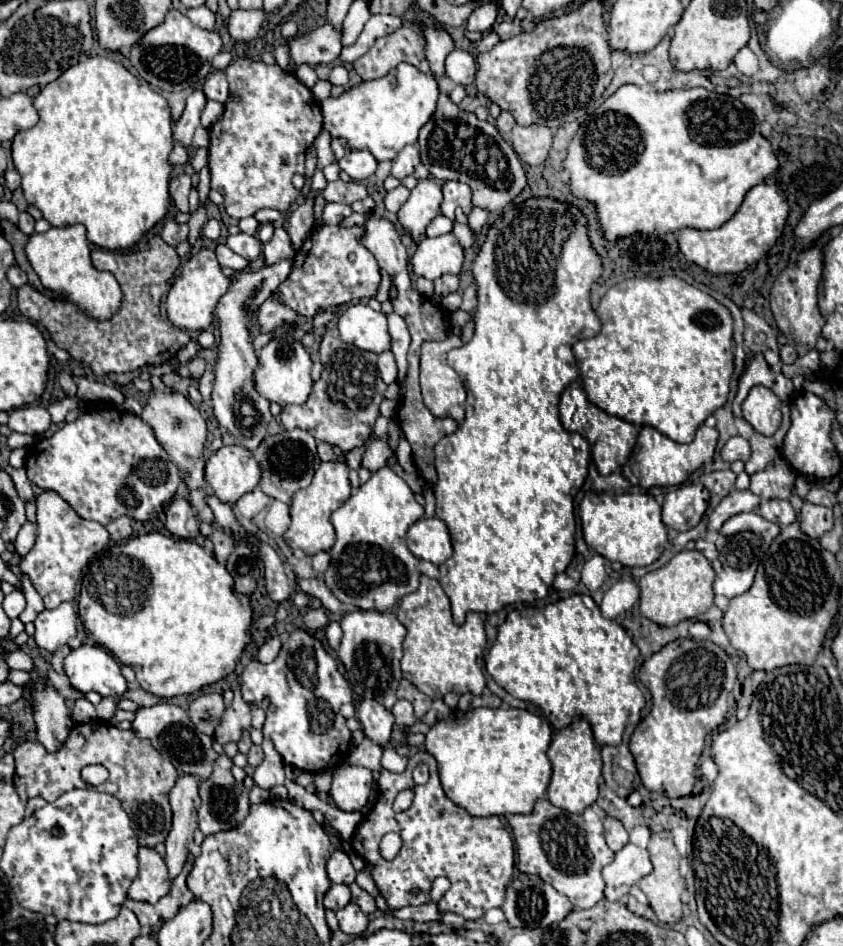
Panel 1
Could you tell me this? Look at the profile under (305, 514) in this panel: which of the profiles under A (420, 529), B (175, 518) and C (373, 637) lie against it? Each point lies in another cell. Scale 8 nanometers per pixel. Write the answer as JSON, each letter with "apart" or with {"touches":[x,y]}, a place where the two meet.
{"A":"apart","B":"apart","C":"apart"}

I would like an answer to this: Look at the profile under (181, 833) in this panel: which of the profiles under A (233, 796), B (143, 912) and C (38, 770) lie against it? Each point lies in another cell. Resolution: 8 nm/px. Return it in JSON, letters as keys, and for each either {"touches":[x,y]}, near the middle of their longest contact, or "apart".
{"A":{"touches":[200,803]},"B":"apart","C":{"touches":[170,807]}}

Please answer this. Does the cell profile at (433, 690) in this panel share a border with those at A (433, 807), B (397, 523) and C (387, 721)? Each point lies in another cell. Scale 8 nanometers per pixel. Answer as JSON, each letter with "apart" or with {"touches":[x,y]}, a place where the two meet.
{"A":"apart","B":{"touches":[409,593]},"C":"apart"}

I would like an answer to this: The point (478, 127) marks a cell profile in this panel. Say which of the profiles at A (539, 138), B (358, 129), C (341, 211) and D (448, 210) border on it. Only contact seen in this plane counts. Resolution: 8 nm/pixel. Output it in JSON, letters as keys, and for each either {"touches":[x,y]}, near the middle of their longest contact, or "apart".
{"A":{"touches":[515,152]},"B":{"touches":[429,118]},"C":"apart","D":{"touches":[464,183]}}

